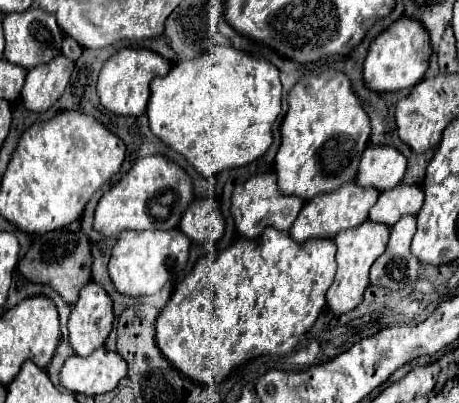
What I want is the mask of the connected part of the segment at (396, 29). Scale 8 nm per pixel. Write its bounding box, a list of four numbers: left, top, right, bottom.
[364,17,432,93]

